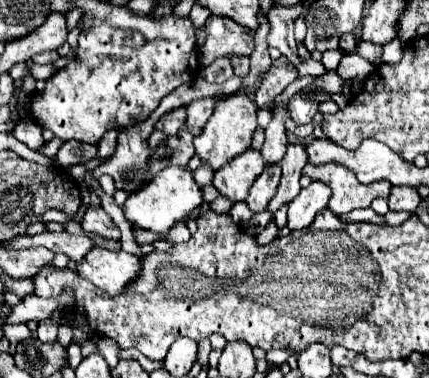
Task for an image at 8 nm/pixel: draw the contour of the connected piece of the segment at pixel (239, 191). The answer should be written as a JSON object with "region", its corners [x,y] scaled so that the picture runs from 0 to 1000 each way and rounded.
{"region":[[[580,394],[576,405],[548,415],[520,447],[510,447],[497,468],[497,489],[520,521],[529,521],[543,537],[557,537],[576,526],[585,489],[594,484],[604,458],[613,458],[613,447],[618,431],[604,399]]]}

